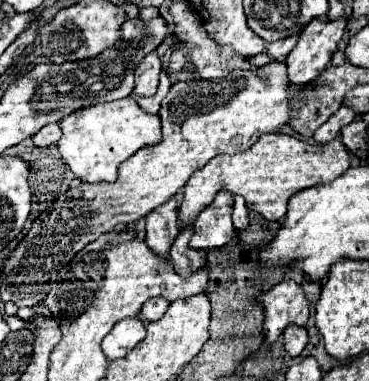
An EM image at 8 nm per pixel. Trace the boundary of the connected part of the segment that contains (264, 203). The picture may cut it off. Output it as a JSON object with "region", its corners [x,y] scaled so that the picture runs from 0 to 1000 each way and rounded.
{"region":[[[726,346],[705,357],[705,367],[694,367],[694,378],[683,378],[683,388],[667,399],[596,404],[575,415],[553,441],[531,446],[499,488],[499,525],[482,546],[482,583],[493,598],[515,598],[531,567],[580,525],[585,504],[596,499],[656,514],[672,551],[699,556],[721,577],[764,583],[791,509],[835,488],[894,478],[916,467],[938,441],[949,441],[943,394],[916,362],[889,378],[835,378],[764,346]]]}

